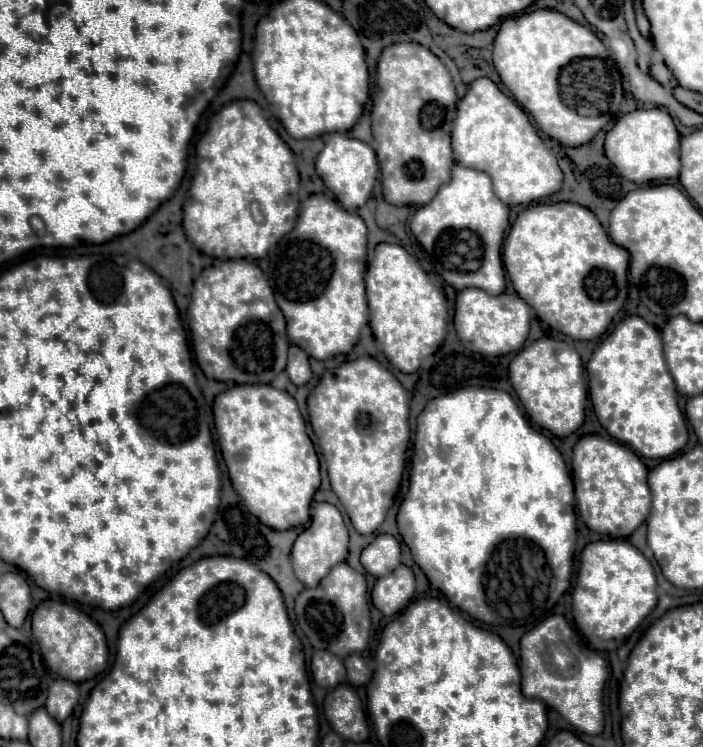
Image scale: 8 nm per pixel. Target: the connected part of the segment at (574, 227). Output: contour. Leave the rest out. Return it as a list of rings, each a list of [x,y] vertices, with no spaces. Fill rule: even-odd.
[[[574,202],[534,204],[520,212],[504,240],[502,260],[518,296],[534,308],[544,324],[574,340],[594,340],[604,334],[614,314],[628,298],[628,250],[614,244],[598,218],[588,208]]]

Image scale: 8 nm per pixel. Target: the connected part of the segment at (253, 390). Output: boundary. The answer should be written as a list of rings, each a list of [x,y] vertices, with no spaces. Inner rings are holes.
[[[236,384],[216,396],[212,412],[232,486],[248,512],[274,530],[288,530],[304,524],[308,520],[308,504],[320,486],[320,464],[296,400],[272,384]]]

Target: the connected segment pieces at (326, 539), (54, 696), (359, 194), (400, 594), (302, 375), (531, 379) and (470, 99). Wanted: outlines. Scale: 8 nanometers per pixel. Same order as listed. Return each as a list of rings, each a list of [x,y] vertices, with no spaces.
[[[312,502],[310,504],[310,526],[298,534],[292,546],[292,552],[290,552],[292,568],[298,580],[308,588],[316,588],[316,584],[328,574],[328,568],[332,568],[332,564],[344,562],[346,556],[348,556],[348,530],[344,526],[342,514],[338,512],[336,506],[328,502]]]
[[[58,678],[50,684],[46,710],[54,720],[64,722],[72,714],[76,704],[78,704],[78,684],[76,682]]]
[[[334,132],[334,134],[328,134],[326,146],[322,148],[322,152],[316,158],[316,172],[324,180],[324,184],[334,192],[338,202],[348,212],[354,212],[372,194],[374,182],[378,178],[378,162],[376,162],[376,154],[370,144]]]
[[[400,564],[394,572],[388,576],[382,576],[376,580],[372,588],[372,604],[384,614],[394,616],[398,614],[412,598],[414,594],[414,574],[408,566]]]
[[[290,344],[290,350],[288,350],[288,366],[286,366],[286,372],[290,376],[290,380],[298,386],[306,384],[310,378],[312,378],[312,372],[310,372],[310,364],[308,364],[308,354],[300,348],[296,348],[294,344]]]
[[[540,338],[524,346],[510,362],[510,382],[518,394],[528,418],[552,432],[554,436],[570,436],[584,422],[586,406],[586,380],[580,354],[562,340]]]
[[[476,78],[456,106],[452,124],[452,150],[456,162],[482,170],[492,178],[494,192],[508,206],[530,204],[560,190],[562,170],[538,136],[526,112],[512,102],[490,78]]]

